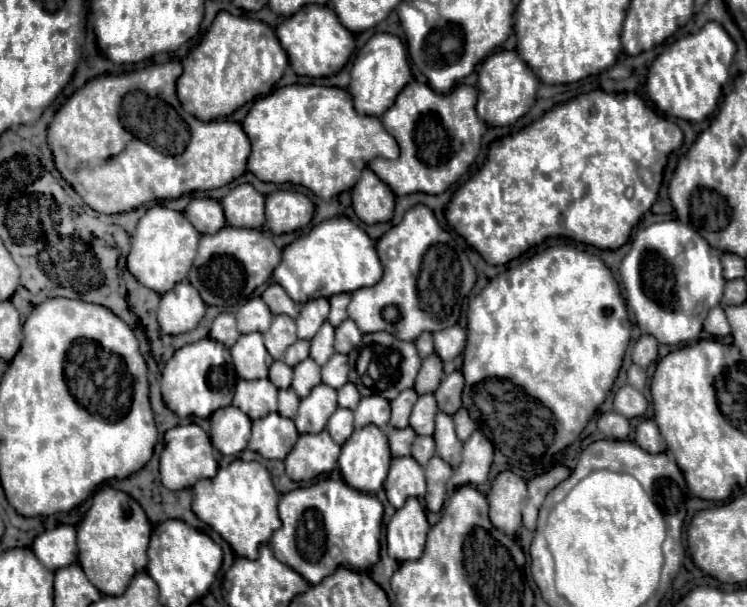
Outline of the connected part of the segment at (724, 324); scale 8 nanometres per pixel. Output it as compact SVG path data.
M718 305L714 309L710 309L706 321L704 321L704 331L712 337L724 337L730 333L730 323L726 321L726 313L724 309Z

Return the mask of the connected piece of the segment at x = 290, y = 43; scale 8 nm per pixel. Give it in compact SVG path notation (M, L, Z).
M306 5L276 29L280 45L288 53L290 67L304 77L330 77L338 73L354 51L354 35L338 21L328 5Z

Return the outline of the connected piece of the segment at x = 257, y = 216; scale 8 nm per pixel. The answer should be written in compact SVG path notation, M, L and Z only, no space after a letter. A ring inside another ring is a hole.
M238 185L222 199L226 223L234 227L262 229L264 225L264 195L252 185Z

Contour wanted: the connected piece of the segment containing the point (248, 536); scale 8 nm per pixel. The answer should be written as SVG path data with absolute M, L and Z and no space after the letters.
M236 459L228 467L222 467L214 479L198 481L192 487L192 493L194 493L194 497L192 497L192 511L196 513L196 517L200 521L204 521L206 525L210 525L216 533L220 533L220 537L224 541L228 541L230 547L240 557L258 557L260 545L266 545L270 541L272 533L280 527L280 517L278 517L278 509L276 509L280 493L274 489L270 473L266 471L266 467L262 467L256 461L246 463L242 459Z

